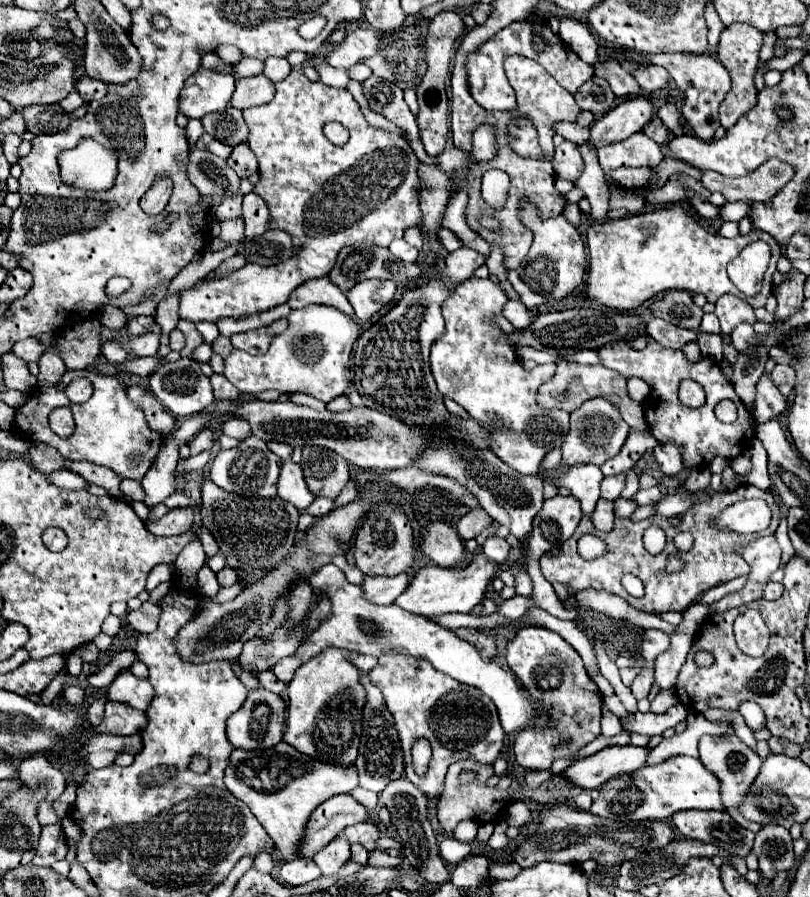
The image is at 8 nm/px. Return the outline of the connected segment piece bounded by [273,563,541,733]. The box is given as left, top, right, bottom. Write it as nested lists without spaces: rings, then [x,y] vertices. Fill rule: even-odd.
[[[333,563],[319,567],[309,577],[309,583],[317,589],[323,589],[323,593],[329,595],[329,599],[333,603],[333,615],[327,621],[323,621],[321,627],[307,639],[307,643],[303,643],[293,655],[279,659],[275,663],[273,673],[279,681],[289,683],[293,679],[295,669],[299,669],[313,655],[319,655],[327,647],[341,647],[341,649],[375,655],[375,657],[379,657],[383,653],[403,653],[403,655],[425,657],[431,661],[431,665],[437,671],[451,675],[453,679],[457,679],[465,685],[475,685],[477,689],[481,689],[495,703],[505,733],[523,731],[525,727],[533,725],[533,715],[541,715],[537,703],[531,701],[529,693],[525,693],[525,689],[517,683],[517,677],[513,671],[505,671],[495,661],[485,661],[473,645],[459,639],[453,631],[427,621],[427,617],[403,611],[397,605],[379,607],[379,605],[369,603],[363,597],[361,587],[349,583],[345,579],[345,573],[339,567],[335,567]]]

